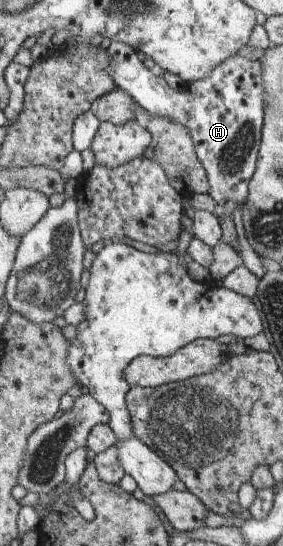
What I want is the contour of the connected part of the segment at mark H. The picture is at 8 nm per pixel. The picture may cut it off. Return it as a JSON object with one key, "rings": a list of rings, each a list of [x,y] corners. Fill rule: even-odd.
{"rings":[[[113,41],[107,47],[109,55],[108,73],[120,88],[129,95],[139,107],[152,117],[163,117],[175,121],[187,129],[187,135],[193,143],[193,151],[207,179],[207,195],[215,202],[213,214],[215,217],[231,217],[234,209],[242,207],[248,198],[248,184],[253,171],[256,170],[256,154],[260,141],[261,125],[263,125],[263,87],[261,87],[261,61],[249,61],[240,56],[223,59],[207,77],[182,85],[177,91],[167,85],[156,69],[147,69],[137,57],[136,51],[129,49],[127,43]]]}

